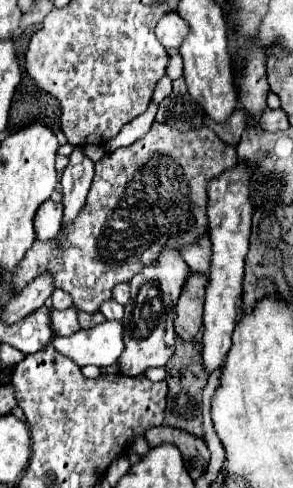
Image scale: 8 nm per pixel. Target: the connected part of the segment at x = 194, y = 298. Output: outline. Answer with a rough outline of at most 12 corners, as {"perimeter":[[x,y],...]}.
{"perimeter":[[190,272],[176,304],[174,328],[192,340],[202,326],[206,280]]}

